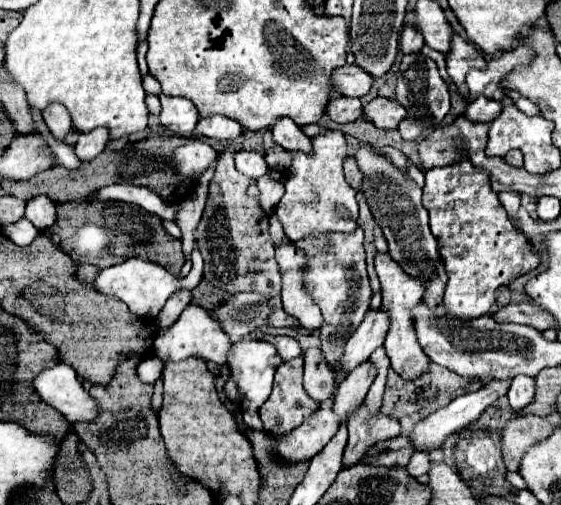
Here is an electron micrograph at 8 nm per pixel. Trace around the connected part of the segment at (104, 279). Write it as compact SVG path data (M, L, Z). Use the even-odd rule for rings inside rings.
M193 250L191 256L193 256L193 268L185 278L175 278L163 266L157 266L153 262L145 262L141 258L129 258L117 266L99 270L99 274L93 280L93 288L101 290L101 294L105 294L105 296L113 296L113 298L125 302L129 306L129 310L133 310L133 314L137 314L141 318L155 318L159 314L159 310L163 308L163 304L167 302L167 298L171 298L175 292L181 292L181 290L193 290L199 284L201 276L203 276L201 254L197 250Z

